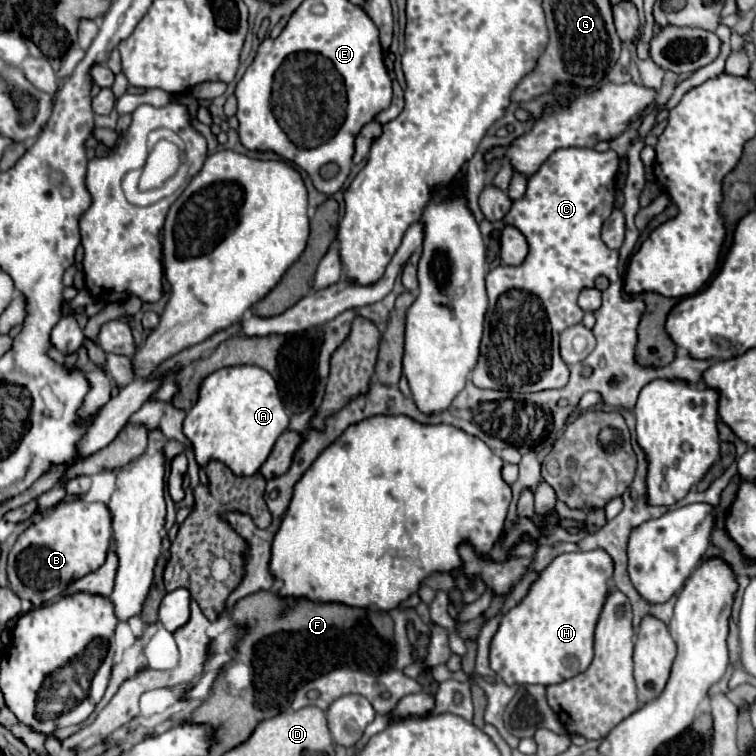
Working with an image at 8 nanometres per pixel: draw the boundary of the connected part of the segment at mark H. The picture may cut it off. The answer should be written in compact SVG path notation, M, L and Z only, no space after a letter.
M578 551L578 553L562 553L554 557L548 567L538 575L538 579L530 585L526 597L512 607L500 621L500 627L490 643L490 669L506 683L506 685L554 685L564 679L570 679L582 673L592 657L594 643L594 627L604 605L604 597L610 591L612 577L612 559L606 551Z

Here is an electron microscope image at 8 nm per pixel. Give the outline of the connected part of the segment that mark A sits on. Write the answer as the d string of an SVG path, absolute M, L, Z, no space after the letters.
M234 365L210 373L200 387L196 405L184 419L184 435L194 447L198 465L216 459L236 475L254 475L270 455L280 433L288 429L288 415L278 397L276 381L256 365Z

